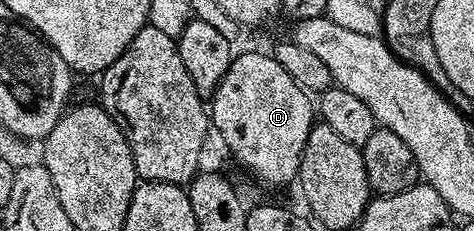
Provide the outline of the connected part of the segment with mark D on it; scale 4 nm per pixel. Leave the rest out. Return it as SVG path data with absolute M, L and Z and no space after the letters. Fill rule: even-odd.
M243 53L232 60L229 71L219 81L209 101L209 121L219 132L227 149L263 185L287 185L299 176L299 164L309 139L309 131L317 124L317 105L312 94L307 93L289 76L289 71L277 63L273 55Z

